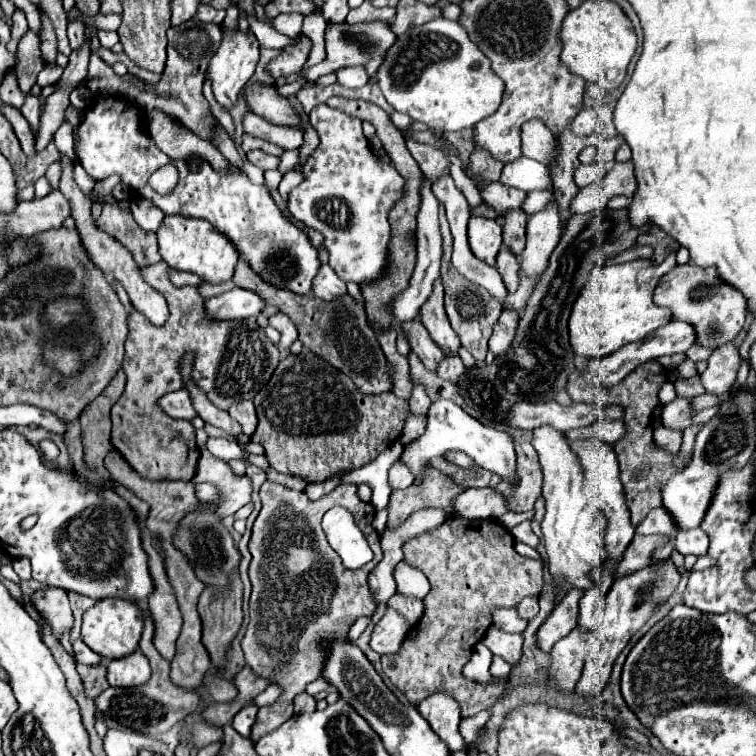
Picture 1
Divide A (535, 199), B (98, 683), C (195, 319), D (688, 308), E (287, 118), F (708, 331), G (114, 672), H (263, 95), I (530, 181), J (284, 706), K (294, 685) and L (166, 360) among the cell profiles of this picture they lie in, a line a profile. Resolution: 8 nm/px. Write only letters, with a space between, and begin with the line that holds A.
A
B
C L
D F
E H
G
I
J K

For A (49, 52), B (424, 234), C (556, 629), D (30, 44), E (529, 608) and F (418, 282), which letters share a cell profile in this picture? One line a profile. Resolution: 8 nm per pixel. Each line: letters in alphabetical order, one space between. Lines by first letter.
A
B F
C
D
E

